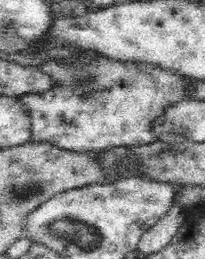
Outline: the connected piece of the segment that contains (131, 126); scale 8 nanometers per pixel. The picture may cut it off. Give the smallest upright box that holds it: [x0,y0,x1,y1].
[18,55,188,153]

